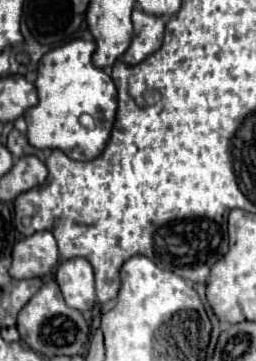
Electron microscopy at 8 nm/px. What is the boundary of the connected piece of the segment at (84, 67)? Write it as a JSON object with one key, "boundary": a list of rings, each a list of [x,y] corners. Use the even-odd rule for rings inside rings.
{"boundary":[[[78,38],[42,56],[34,82],[40,100],[24,114],[28,122],[28,142],[34,148],[62,150],[72,160],[92,160],[104,150],[114,124],[118,94],[112,78],[92,64],[90,58],[94,50],[94,42]],[[82,114],[94,118],[94,128],[80,124]]]}

